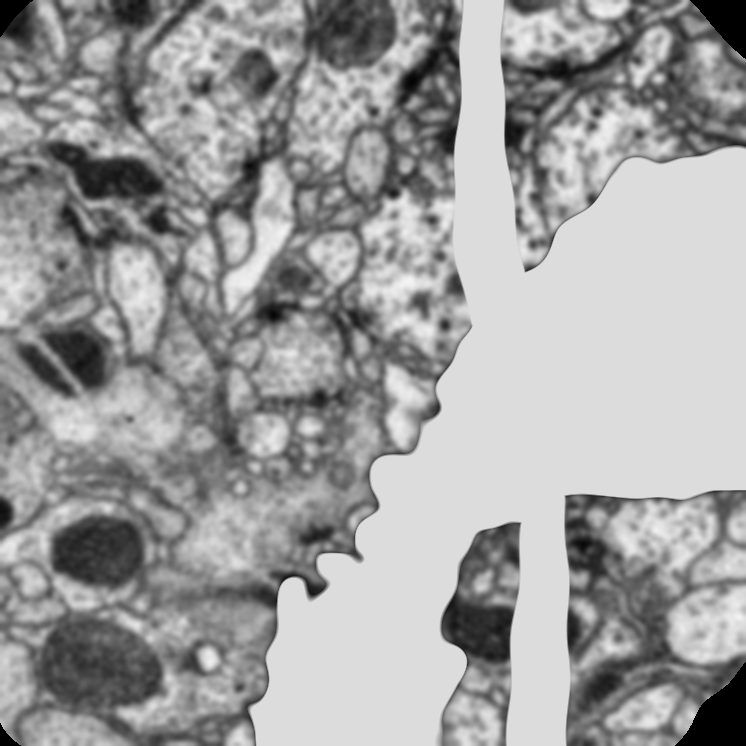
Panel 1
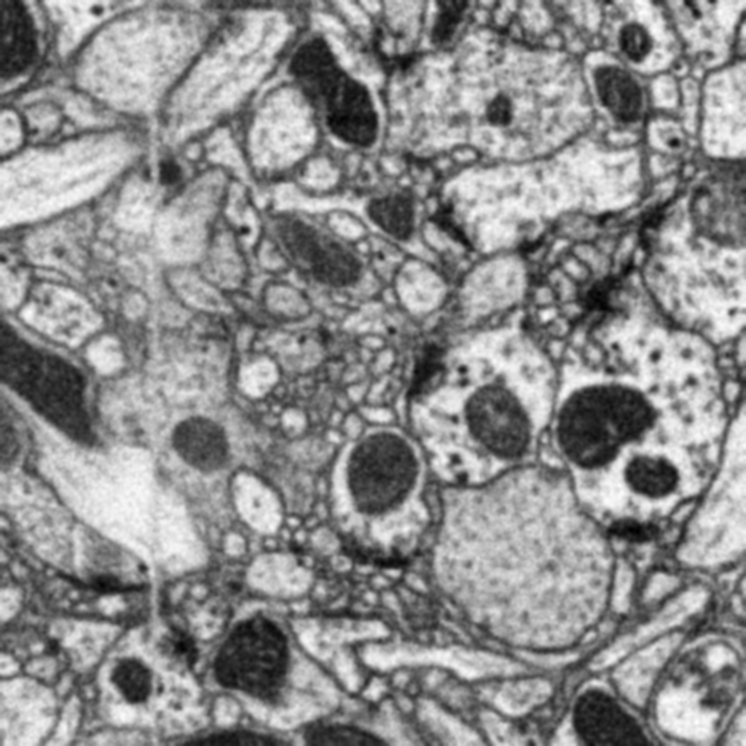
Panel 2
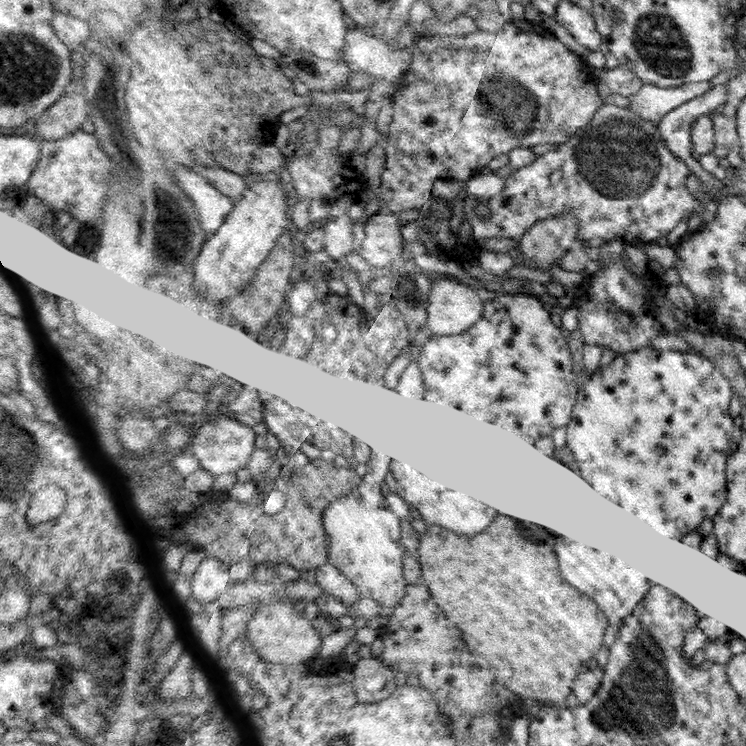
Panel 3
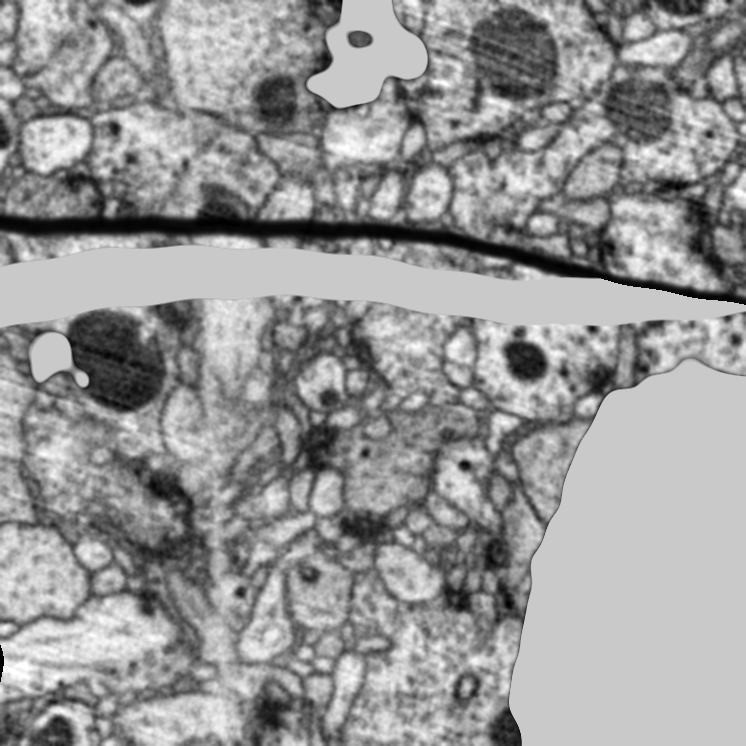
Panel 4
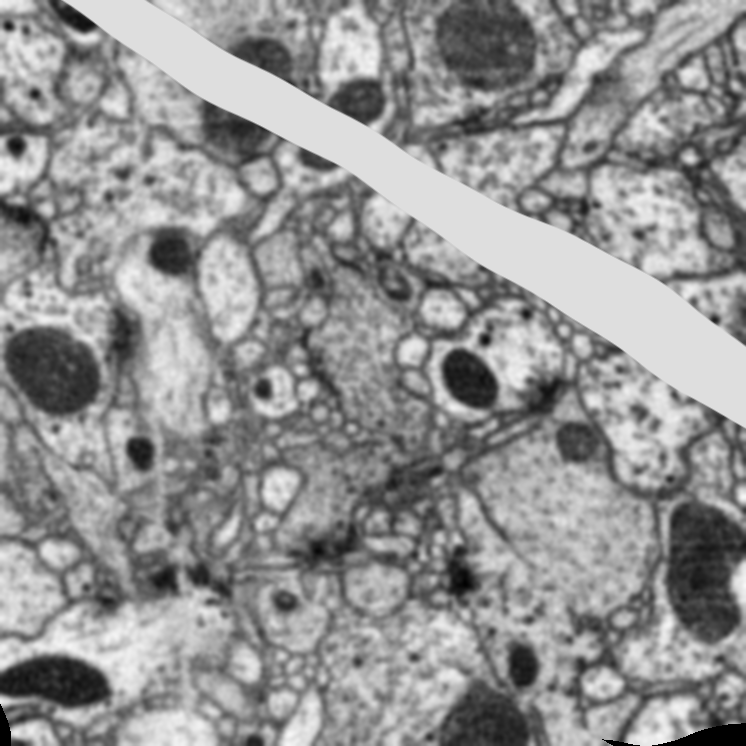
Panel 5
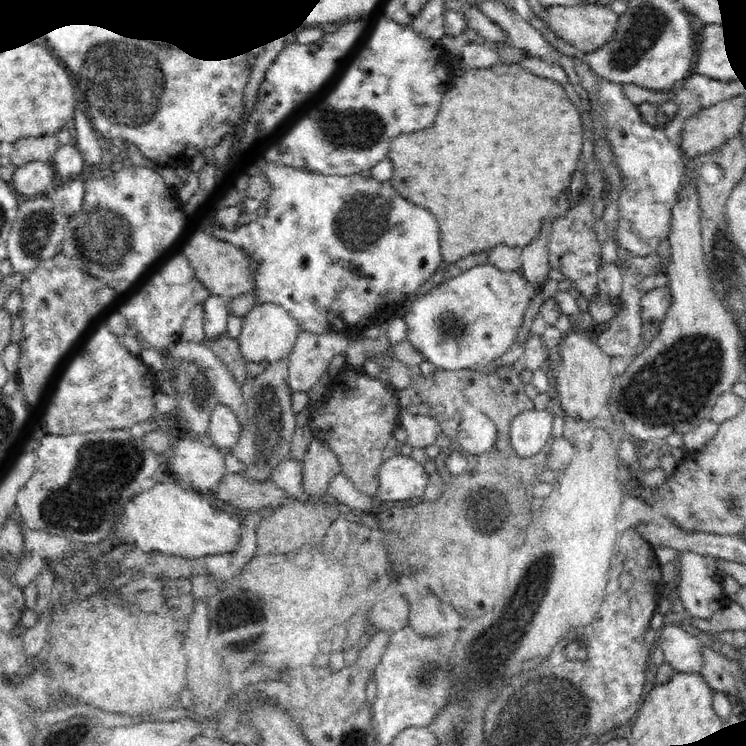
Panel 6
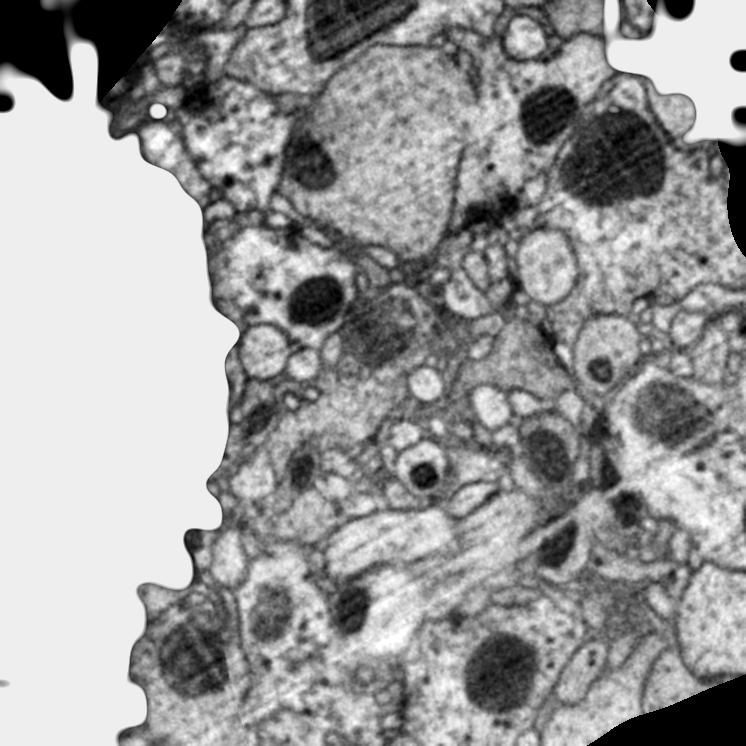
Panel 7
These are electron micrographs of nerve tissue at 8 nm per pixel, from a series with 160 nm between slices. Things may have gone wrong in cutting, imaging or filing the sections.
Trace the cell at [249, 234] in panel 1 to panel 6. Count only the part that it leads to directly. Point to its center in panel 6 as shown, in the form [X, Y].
[224, 427]

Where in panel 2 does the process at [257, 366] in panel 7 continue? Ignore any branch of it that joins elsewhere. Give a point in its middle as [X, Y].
[421, 289]

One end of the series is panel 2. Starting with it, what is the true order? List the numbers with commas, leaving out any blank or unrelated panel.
2, 6, 1, 3, 4, 5, 7

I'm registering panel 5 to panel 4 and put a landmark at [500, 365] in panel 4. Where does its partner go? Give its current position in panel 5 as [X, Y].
[446, 382]

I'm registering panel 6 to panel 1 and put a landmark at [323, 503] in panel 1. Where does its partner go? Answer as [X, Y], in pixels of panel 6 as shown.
[493, 460]

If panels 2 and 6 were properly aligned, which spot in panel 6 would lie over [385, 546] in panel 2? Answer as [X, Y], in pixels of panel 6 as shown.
[525, 303]

